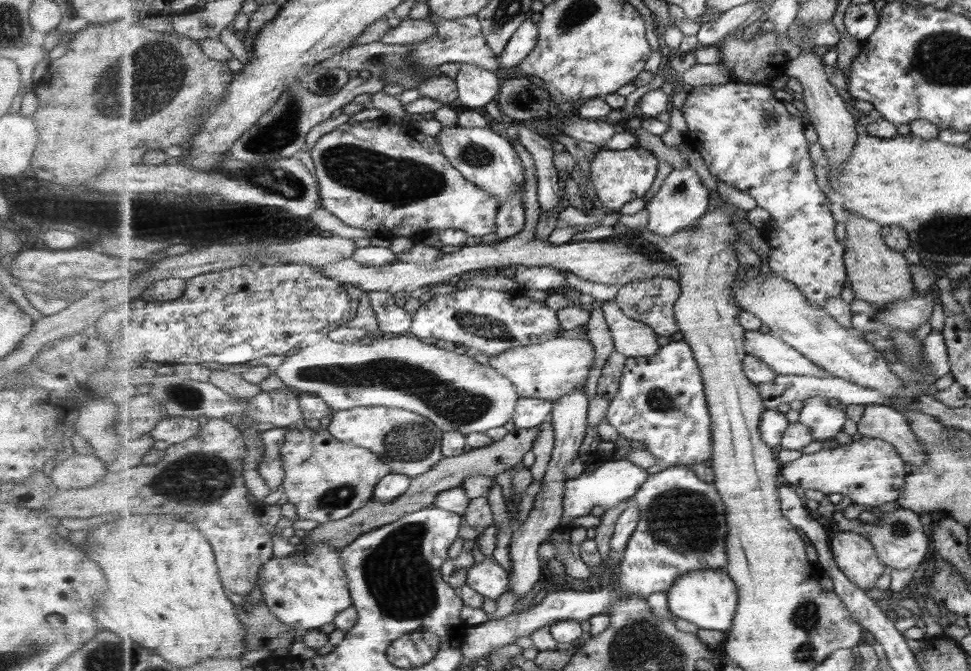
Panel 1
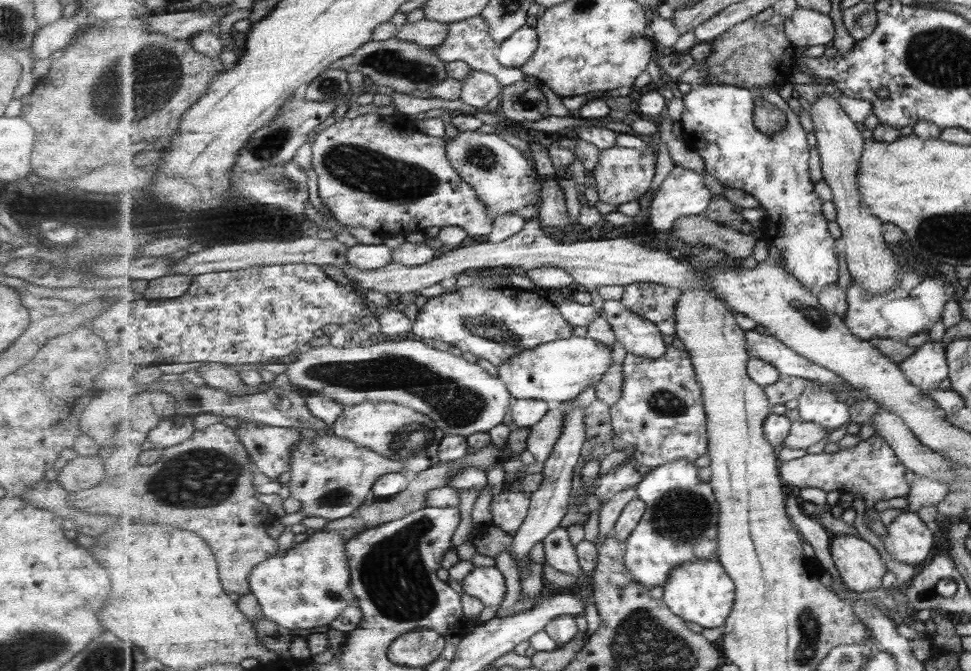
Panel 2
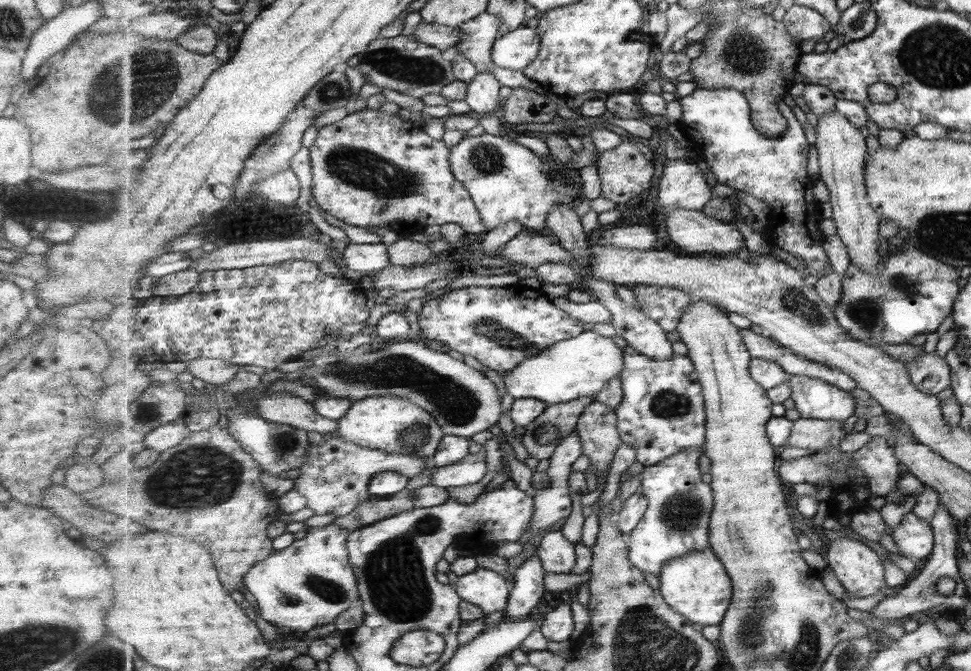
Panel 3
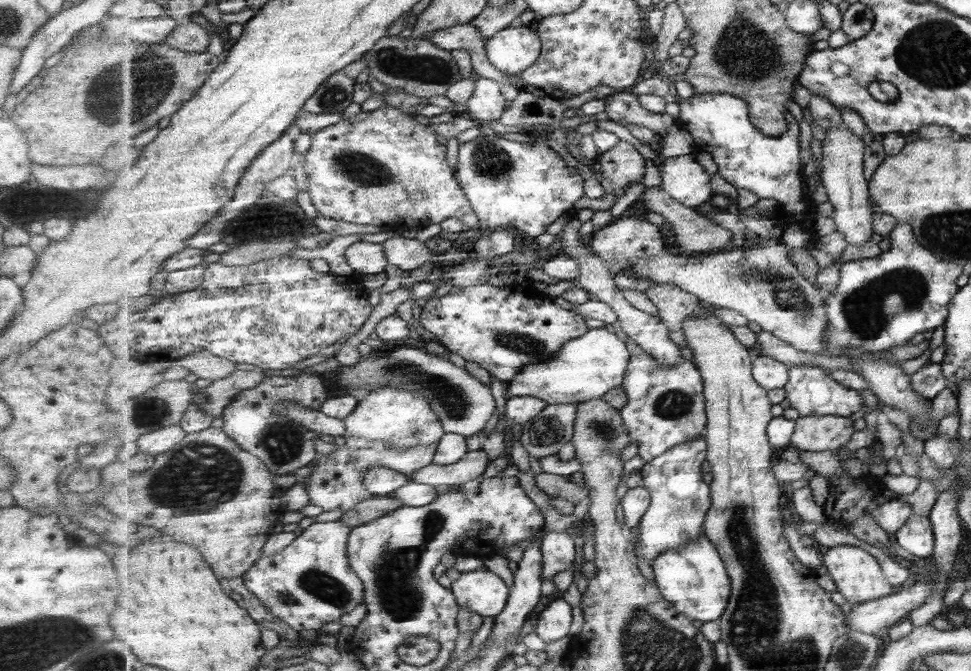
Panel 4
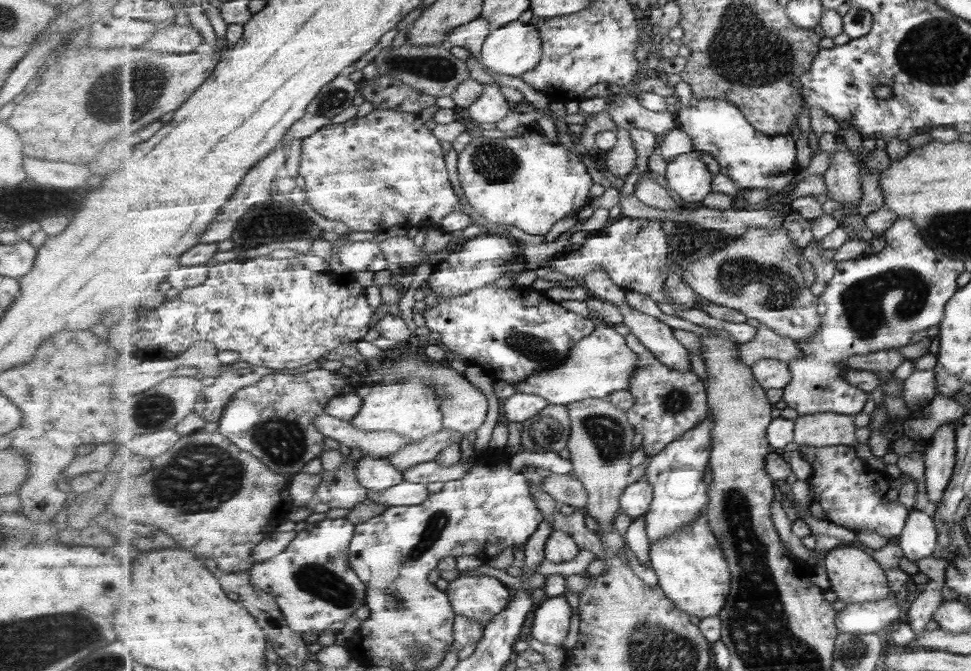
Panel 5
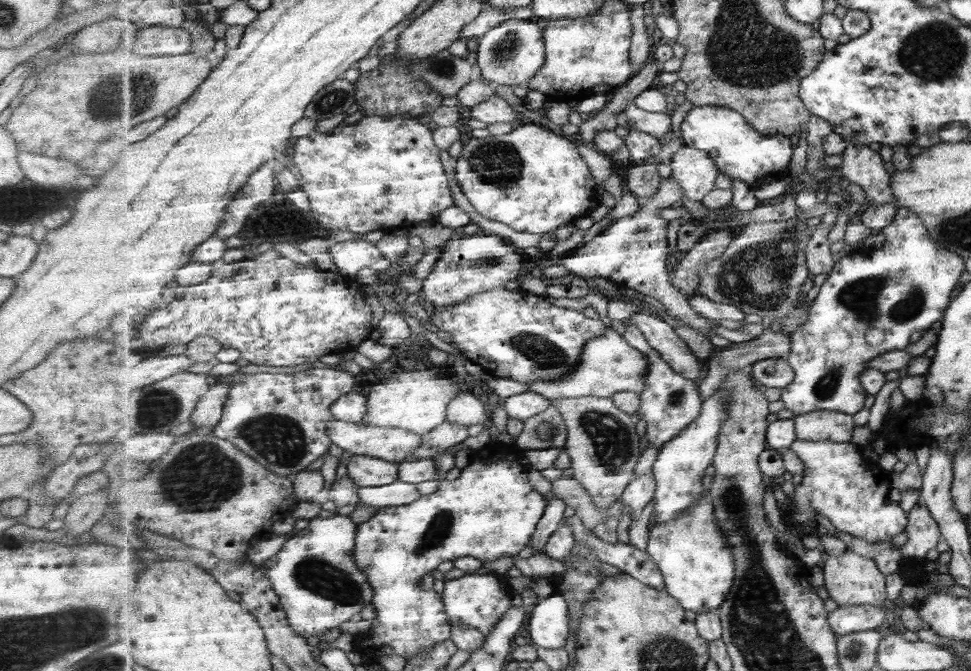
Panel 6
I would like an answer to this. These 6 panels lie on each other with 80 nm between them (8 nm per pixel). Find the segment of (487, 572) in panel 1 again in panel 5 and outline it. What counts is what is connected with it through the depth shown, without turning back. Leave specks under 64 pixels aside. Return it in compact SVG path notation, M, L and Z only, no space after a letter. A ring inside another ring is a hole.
M460 574L459 577L449 582L446 591L450 594L455 614L474 618L485 626L488 626L497 614L502 613L513 598L506 583L487 575Z

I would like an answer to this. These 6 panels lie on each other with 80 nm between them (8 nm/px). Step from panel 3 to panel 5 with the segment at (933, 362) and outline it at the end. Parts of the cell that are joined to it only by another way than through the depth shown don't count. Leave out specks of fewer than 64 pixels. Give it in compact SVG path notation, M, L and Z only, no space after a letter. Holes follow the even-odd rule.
M934 369L915 370L904 380L903 399L914 412L929 406L939 394Z

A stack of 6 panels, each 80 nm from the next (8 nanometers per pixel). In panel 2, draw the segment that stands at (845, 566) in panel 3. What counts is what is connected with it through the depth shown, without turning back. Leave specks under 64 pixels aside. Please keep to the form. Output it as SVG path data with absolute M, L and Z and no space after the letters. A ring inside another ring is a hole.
M839 535L831 542L831 552L834 556L836 567L842 576L842 582L855 592L867 592L867 590L877 590L884 586L883 577L889 571L881 554L863 538L858 535Z

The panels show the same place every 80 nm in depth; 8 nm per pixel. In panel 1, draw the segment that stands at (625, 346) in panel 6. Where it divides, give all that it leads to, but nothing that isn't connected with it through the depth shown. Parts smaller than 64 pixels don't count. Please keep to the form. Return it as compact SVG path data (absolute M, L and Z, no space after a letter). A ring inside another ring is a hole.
M554 338L528 344L515 346L489 358L489 366L495 367L503 376L511 379L517 387L517 393L522 398L539 398L542 400L559 401L589 380L591 368L595 366L595 346L587 339Z

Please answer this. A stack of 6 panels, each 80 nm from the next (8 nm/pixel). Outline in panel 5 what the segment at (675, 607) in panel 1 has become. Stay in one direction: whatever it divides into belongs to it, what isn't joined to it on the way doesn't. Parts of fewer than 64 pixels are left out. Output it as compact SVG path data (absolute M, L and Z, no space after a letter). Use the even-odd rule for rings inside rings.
M703 512L703 516L692 523L691 526L675 532L673 536L669 536L665 540L653 542L650 550L650 563L657 571L660 587L665 591L665 594L672 598L682 611L687 611L699 619L706 619L717 616L724 609L732 589L733 574L726 552L722 546L719 546L719 540L709 526L710 520L707 514Z

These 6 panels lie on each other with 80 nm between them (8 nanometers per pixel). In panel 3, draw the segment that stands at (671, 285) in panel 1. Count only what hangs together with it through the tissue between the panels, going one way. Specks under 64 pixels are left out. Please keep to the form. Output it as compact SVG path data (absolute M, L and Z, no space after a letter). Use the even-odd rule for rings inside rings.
M638 284L632 289L637 294L635 306L657 319L666 332L677 331L683 314L692 304L692 296L678 288Z

